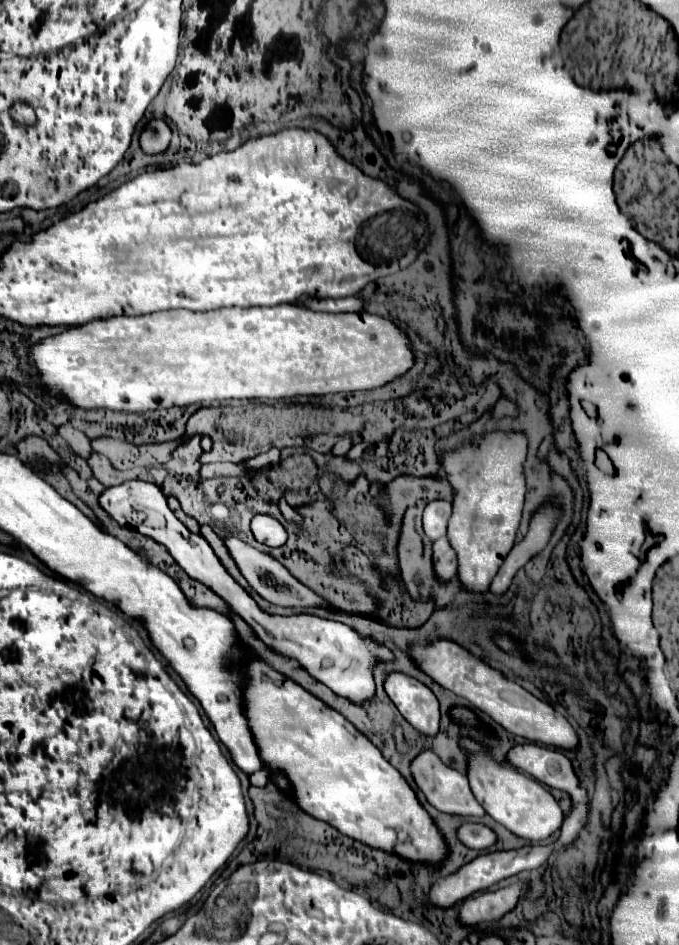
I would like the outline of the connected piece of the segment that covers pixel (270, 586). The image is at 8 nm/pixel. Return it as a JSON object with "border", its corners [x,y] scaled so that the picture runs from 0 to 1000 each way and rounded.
{"border":[[[345,567],[330,569],[330,578],[336,580],[336,586],[348,595],[353,607],[362,612],[368,622],[374,626],[380,626],[389,635],[395,635],[406,641],[415,641],[415,643],[489,643],[477,633],[471,633],[465,626],[459,626],[454,620],[448,620],[442,614],[436,614],[404,588],[377,582],[374,578],[368,578]]]}

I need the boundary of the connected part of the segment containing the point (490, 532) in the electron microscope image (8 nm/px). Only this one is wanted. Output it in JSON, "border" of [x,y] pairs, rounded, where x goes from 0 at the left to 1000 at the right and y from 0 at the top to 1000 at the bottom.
{"border":[[[725,457],[710,466],[654,483],[654,497],[672,521],[666,548],[660,554],[660,571],[675,590],[672,612],[677,622],[686,626],[719,626],[742,588],[748,588],[751,580],[757,578],[775,523],[769,502],[775,474],[775,461],[769,459]]]}

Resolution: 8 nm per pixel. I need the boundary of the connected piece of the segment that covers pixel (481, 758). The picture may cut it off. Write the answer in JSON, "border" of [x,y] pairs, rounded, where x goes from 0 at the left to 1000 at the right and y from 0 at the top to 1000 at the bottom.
{"border":[[[689,779],[677,781],[677,792],[686,794],[686,808],[689,808],[689,825],[698,844],[713,853],[716,861],[722,861],[730,870],[748,876],[754,883],[789,889],[807,887],[828,874],[828,857],[816,842],[784,821],[760,815],[754,808],[730,806],[725,802],[725,794]]]}

